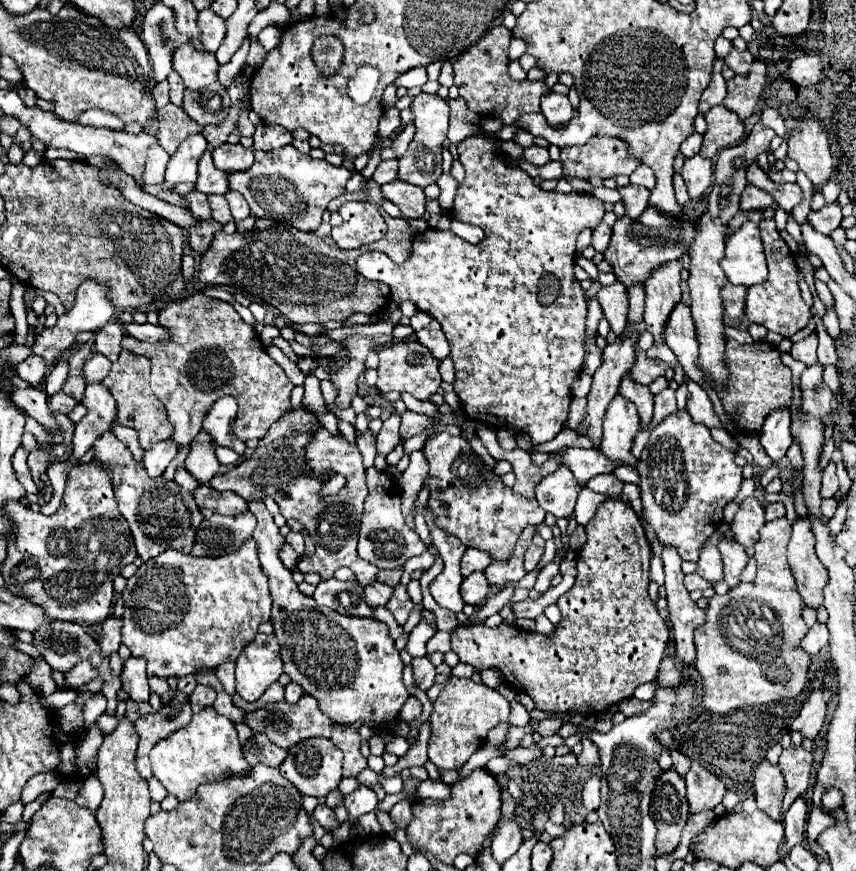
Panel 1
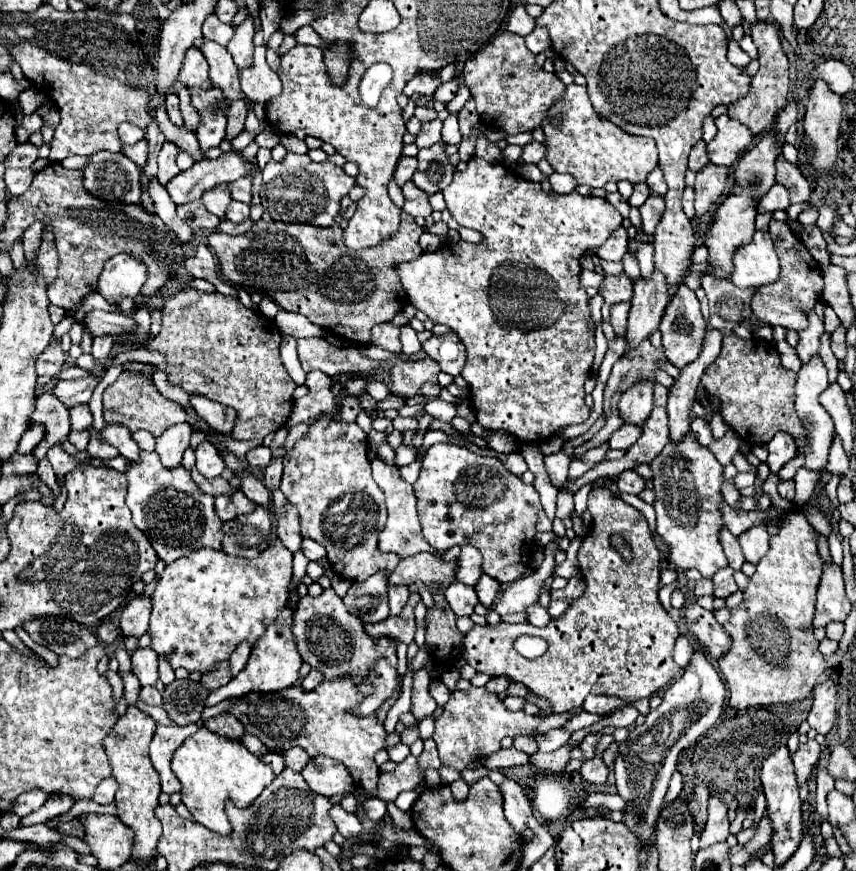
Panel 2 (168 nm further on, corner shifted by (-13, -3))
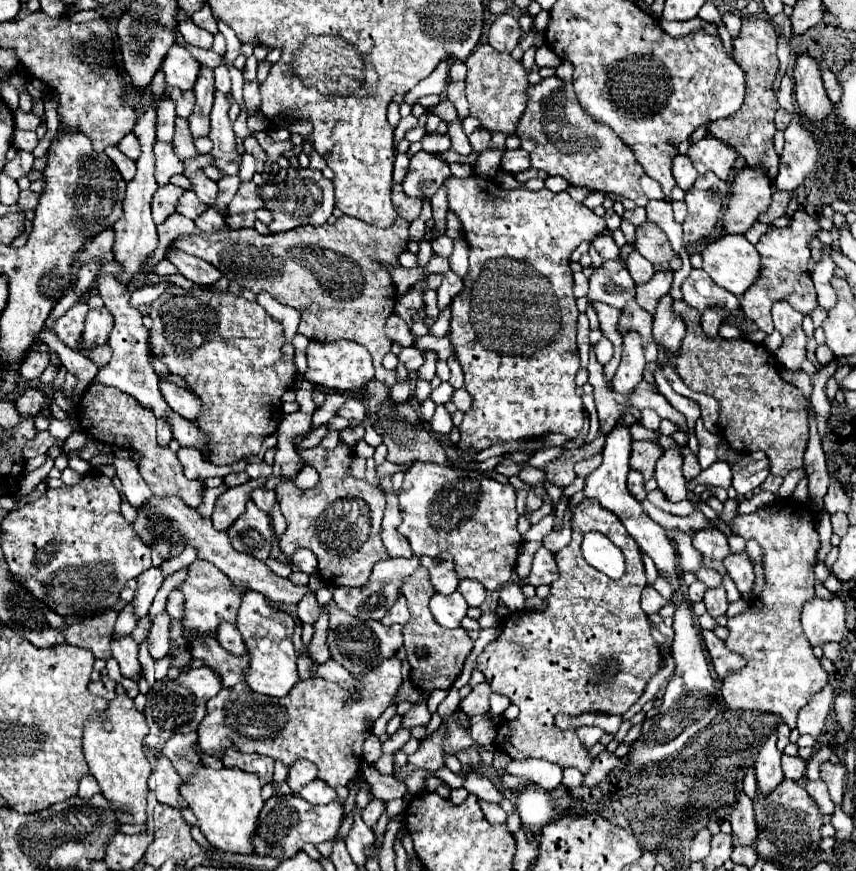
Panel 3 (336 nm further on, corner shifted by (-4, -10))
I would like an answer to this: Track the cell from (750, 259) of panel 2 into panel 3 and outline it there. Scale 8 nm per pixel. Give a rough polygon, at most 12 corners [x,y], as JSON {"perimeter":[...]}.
{"perimeter":[[732,234],[702,250],[702,270],[738,298],[758,280],[758,250]]}

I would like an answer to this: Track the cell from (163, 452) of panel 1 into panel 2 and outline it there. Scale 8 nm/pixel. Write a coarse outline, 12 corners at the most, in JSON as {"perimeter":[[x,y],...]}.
{"perimeter":[[187,423],[155,437],[155,453],[165,467],[179,467],[189,447]]}

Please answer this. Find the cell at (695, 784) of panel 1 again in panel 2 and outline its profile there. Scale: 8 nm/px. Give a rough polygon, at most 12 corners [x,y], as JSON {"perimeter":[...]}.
{"perimeter":[[709,799],[709,819],[701,849],[729,837],[727,805]]}

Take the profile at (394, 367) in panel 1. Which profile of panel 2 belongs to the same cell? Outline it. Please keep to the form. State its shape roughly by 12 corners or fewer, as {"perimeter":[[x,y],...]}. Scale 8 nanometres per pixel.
{"perimeter":[[399,361],[391,367],[393,393],[415,397],[437,383],[439,363]]}

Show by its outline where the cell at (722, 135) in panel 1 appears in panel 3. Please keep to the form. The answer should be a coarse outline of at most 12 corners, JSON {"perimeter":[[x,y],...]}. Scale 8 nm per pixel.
{"perimeter":[[708,134],[688,158],[698,174],[726,180],[738,158],[730,144]]}

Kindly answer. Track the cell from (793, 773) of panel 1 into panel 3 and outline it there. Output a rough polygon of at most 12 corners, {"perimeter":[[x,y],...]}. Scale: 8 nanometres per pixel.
{"perimeter":[[782,754],[782,770],[788,780],[802,780],[806,760]]}

